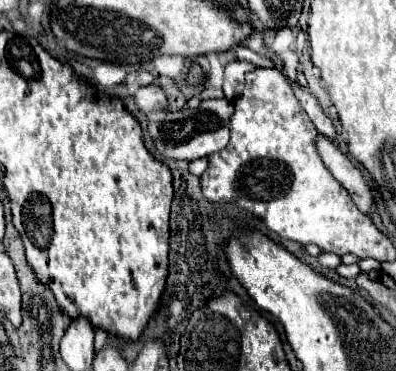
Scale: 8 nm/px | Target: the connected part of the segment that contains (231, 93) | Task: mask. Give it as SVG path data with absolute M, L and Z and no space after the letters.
M233 61L225 67L222 90L226 99L232 101L243 91L245 73L253 67L255 65L245 63L245 61Z

